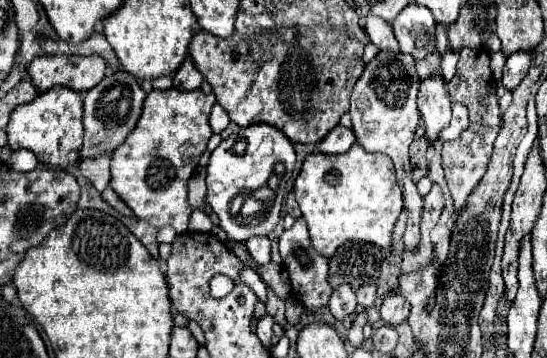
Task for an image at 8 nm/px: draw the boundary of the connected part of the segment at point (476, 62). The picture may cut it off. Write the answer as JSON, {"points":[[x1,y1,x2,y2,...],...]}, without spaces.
{"points":[[461,47,459,49,459,63,453,79,447,83,447,91,451,101,459,101,469,109,469,127,461,133,459,139,453,143,443,143,443,169,449,191,453,195,457,213,463,211,467,195,487,171,487,163,491,159,495,137,501,129,501,109,495,97,495,81,489,69,489,51,485,47]]}

